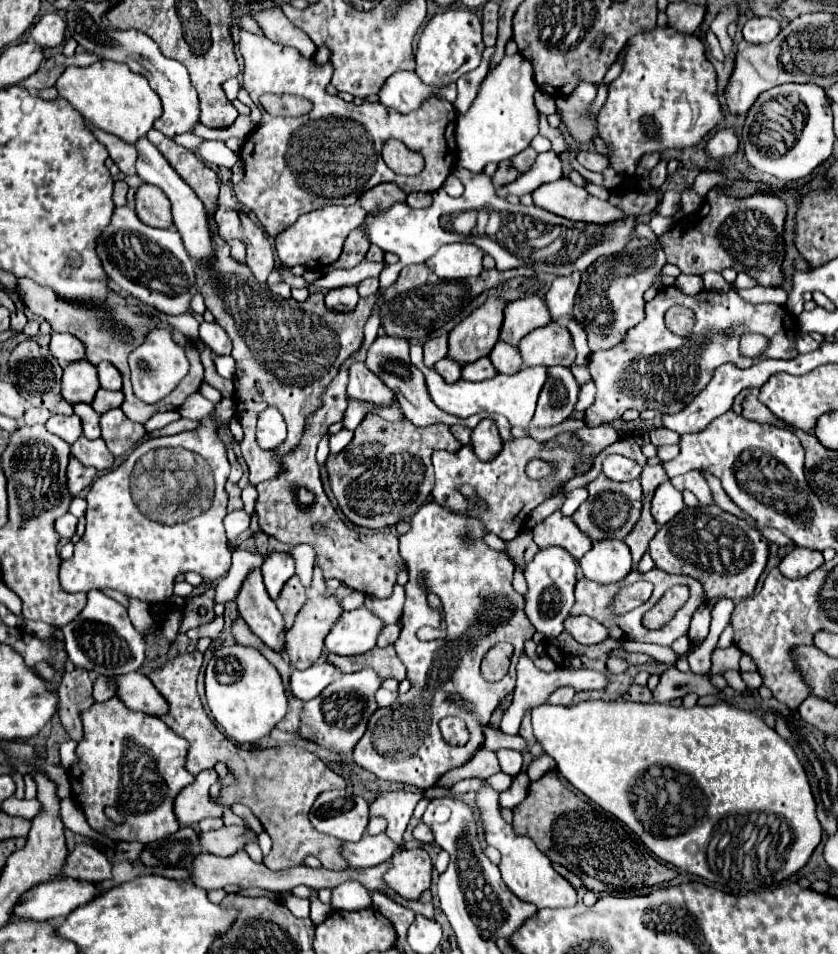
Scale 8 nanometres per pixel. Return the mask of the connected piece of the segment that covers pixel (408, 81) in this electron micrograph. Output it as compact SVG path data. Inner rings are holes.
M398 71L384 83L378 95L380 103L394 107L400 113L410 113L422 107L422 103L434 95L452 103L456 99L456 83L446 87L430 87L422 83L414 71Z

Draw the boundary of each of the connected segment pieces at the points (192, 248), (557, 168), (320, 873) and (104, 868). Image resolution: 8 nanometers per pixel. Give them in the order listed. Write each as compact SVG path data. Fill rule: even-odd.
M138 139L138 143L134 143L136 151L138 151L138 159L136 159L136 175L144 181L144 183L150 183L150 185L156 185L160 187L166 197L170 199L172 203L172 217L174 217L174 227L178 229L178 233L182 235L182 241L184 241L184 247L188 251L188 255L202 263L202 261L210 261L212 257L212 233L210 233L210 227L208 227L208 215L204 211L204 205L200 203L200 199L196 197L196 193L178 177L178 173L170 167L170 163L162 157L162 153L146 139Z
M554 151L540 153L536 157L536 163L530 167L530 171L522 173L516 181L498 187L496 189L496 195L502 197L502 199L506 199L508 195L522 197L526 193L532 193L540 185L550 183L550 181L556 181L560 177L562 177L562 159L560 159L560 155L556 155Z
M242 849L242 851L236 851L234 855L230 857L218 857L218 855L208 855L208 853L202 853L198 855L198 859L194 859L194 863L190 865L190 877L188 881L194 883L196 887L202 887L206 891L210 889L224 889L226 885L234 883L234 885L240 885L240 887L260 887L260 889L270 889L270 891L276 891L276 893L286 893L290 891L292 887L296 885L306 885L306 887L312 887L312 889L322 889L322 887L336 887L344 881L358 881L362 883L368 891L384 891L386 895L390 895L394 901L398 901L400 905L406 905L406 907L412 907L414 913L420 913L424 917L434 917L434 905L432 905L432 895L430 891L426 891L418 901L406 901L398 895L394 895L394 891L390 891L382 879L382 875L388 871L386 863L382 865L376 865L372 869L344 869L344 871L330 871L330 869L312 869L312 867L306 867L306 865L300 865L300 867L290 867L290 869L282 869L282 871L270 871L264 863L254 863L248 853Z
M78 843L74 851L68 853L60 877L72 877L98 885L104 881L112 881L112 863L96 845Z

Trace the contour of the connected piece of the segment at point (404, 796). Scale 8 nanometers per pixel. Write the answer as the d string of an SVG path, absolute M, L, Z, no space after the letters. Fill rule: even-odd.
M404 789L388 791L376 797L376 801L370 805L370 815L384 815L388 819L386 835L394 843L402 845L402 833L406 831L412 811L420 799L424 799L424 793L414 793Z

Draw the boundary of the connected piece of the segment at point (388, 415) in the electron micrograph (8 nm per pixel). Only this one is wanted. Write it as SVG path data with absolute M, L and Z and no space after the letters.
M390 405L390 407L376 407L376 413L382 415L388 421L400 421L402 419L402 411L398 405Z

